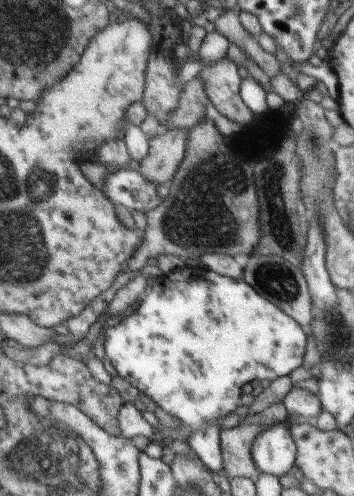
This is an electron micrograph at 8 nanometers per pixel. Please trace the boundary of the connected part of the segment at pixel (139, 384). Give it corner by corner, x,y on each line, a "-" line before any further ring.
191,263
164,275
147,285
136,304
136,310
130,311
131,315
126,313
126,317
123,320
119,320
119,317
117,317
114,325
107,324
107,338
104,338
103,343
105,344
103,346
105,357
110,360
118,376
125,379
129,385
135,387
148,398
151,398
163,411
171,414
171,416
175,416
177,420
185,424
190,431
187,442
195,454
197,454
197,457
211,472
224,474
219,441
219,434
223,432
223,428
220,422
239,407
242,388
245,384
251,383
256,379
275,381
277,378
288,376
303,365
306,353
306,330
297,323
297,320
293,320
289,314
282,312
281,308
278,308
273,302
263,298
245,280
220,276
215,271
205,268
205,266
201,267

